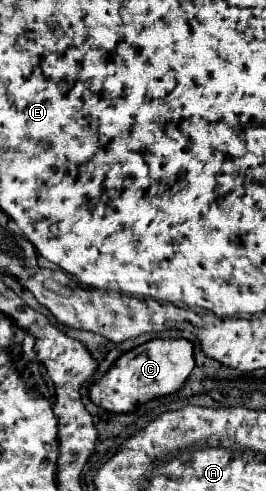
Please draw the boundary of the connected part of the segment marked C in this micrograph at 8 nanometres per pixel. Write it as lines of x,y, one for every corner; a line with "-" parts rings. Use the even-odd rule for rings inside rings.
151,339
127,353
123,353
109,371
89,387
89,399
107,411
129,413
141,403
155,397
175,393
183,387
195,367
193,345
187,339

